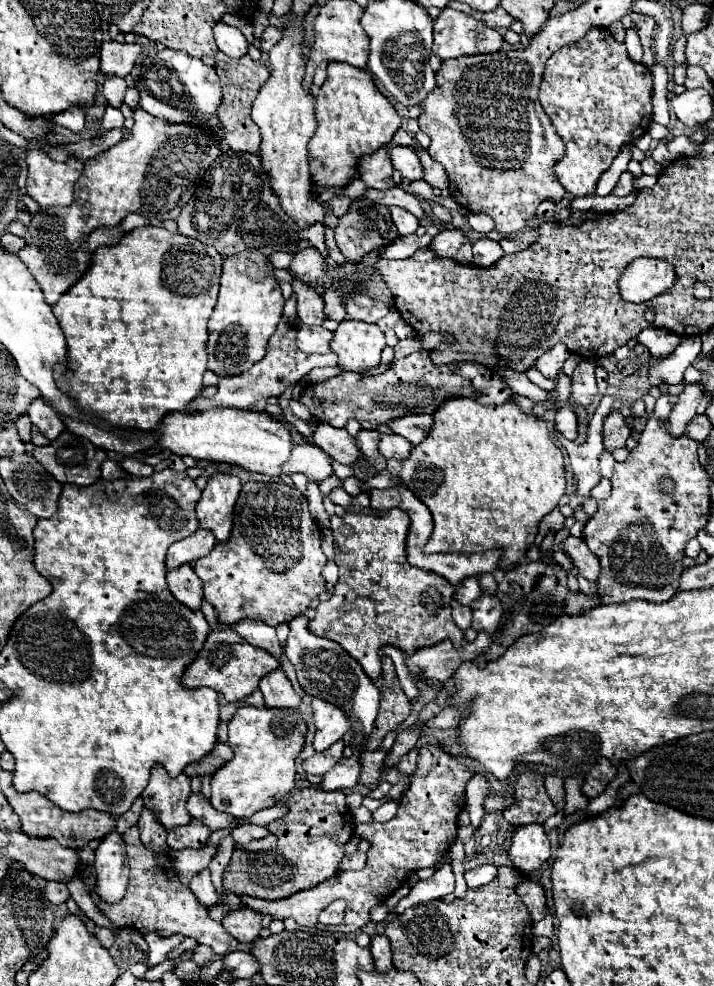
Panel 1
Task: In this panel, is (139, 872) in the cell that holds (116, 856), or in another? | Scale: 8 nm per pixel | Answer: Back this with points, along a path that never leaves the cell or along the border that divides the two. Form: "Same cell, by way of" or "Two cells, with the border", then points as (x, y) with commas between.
Two cells, with the border (93, 894), (99, 896), (104, 903), (110, 905), (117, 905), (125, 896), (128, 888), (130, 868), (126, 845), (122, 835)

